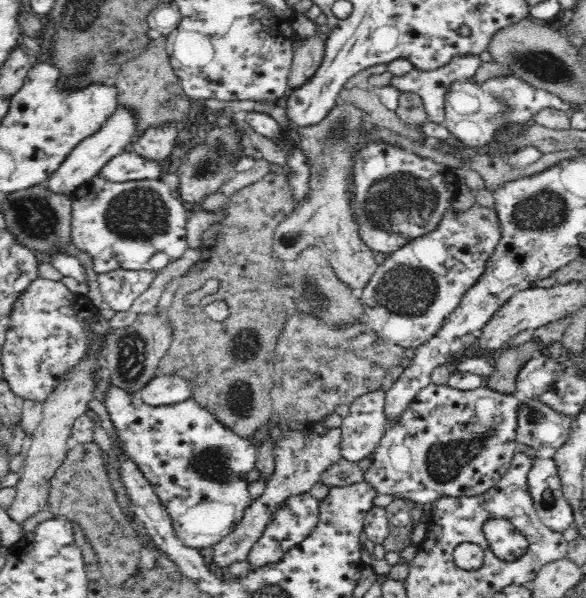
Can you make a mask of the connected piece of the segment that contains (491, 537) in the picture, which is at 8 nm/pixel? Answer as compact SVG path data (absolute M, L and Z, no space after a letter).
M495 517L483 523L483 533L490 548L500 560L519 559L528 543L526 537L508 519Z

